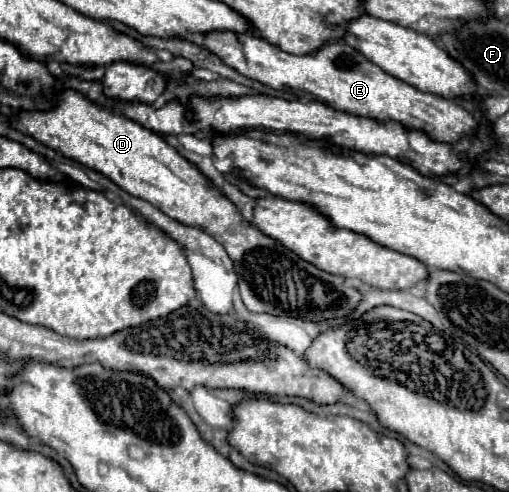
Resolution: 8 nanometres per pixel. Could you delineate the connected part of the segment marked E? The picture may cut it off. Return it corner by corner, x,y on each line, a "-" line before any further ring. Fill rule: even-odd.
210,31
202,33
202,45
210,53
220,57
220,61
228,67
272,89
298,89
334,109
374,117
378,121
398,121
406,127
428,133
436,141
456,143
460,137
476,129
472,113
468,113
462,105
434,93
424,93
414,85
408,85
404,81
398,81
396,77
390,77
388,73
382,73
378,65
366,61
356,49
348,47
342,41
326,41
314,53
292,55
280,51
276,45
270,45
266,39
252,33

